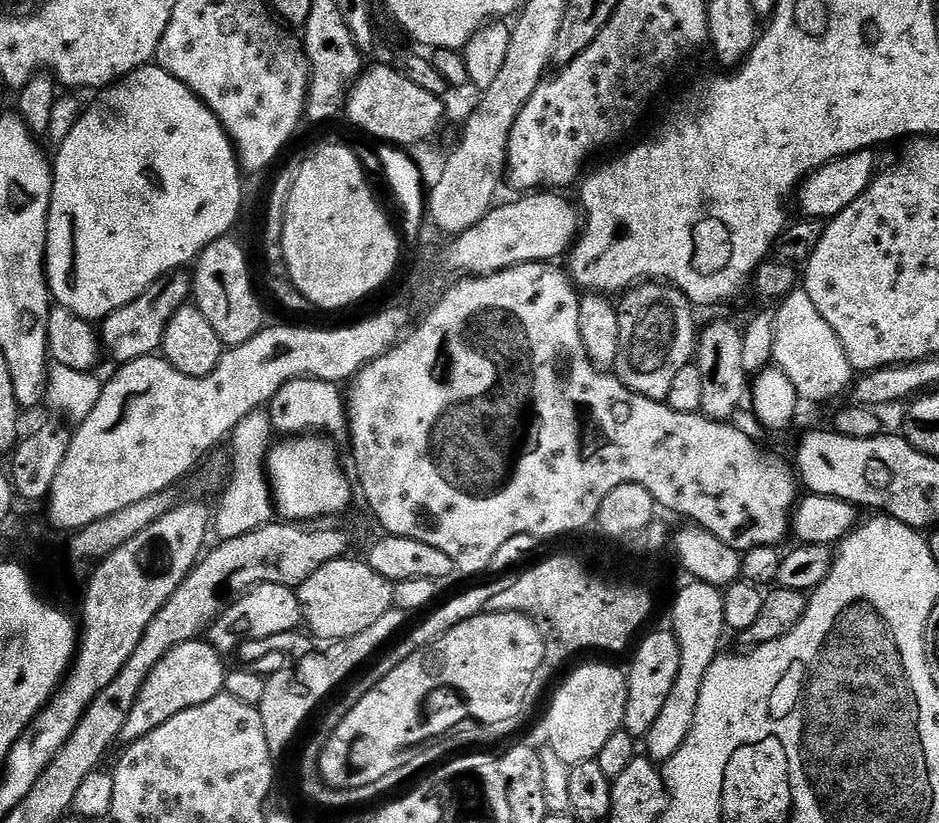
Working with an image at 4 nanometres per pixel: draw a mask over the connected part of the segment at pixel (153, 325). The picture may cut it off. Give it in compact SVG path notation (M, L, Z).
M184 274L173 275L161 292L153 291L147 298L131 300L130 303L113 309L103 317L104 325L101 327L99 325L98 335L107 355L109 352L116 362L127 362L137 360L139 356L151 356L163 345L164 327L168 323L169 316L187 301L184 299L189 299L192 290L191 279L187 275L180 275Z

